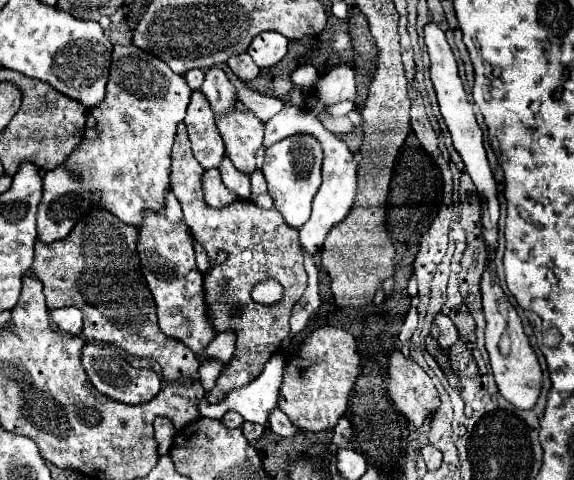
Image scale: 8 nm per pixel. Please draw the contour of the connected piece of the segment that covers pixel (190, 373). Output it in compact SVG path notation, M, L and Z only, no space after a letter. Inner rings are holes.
M91 209L79 219L79 223L75 223L67 239L51 245L39 241L39 255L35 241L35 261L31 271L45 287L49 309L73 305L83 311L81 335L89 341L117 345L131 355L151 359L161 367L163 377L169 381L197 381L199 363L195 353L183 347L177 339L167 339L167 335L159 331L153 297L139 269L135 245L135 227L127 227L127 223L115 219L111 211Z

